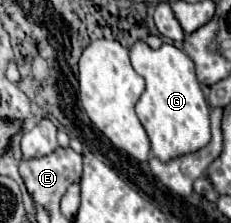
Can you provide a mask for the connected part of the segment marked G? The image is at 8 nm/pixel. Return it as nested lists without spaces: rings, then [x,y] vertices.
[[[137,41],[131,47],[131,65],[147,83],[135,111],[149,135],[153,155],[165,163],[203,149],[211,139],[209,103],[195,77],[193,61],[181,49],[169,43],[163,43],[157,51],[153,51],[143,41]]]

